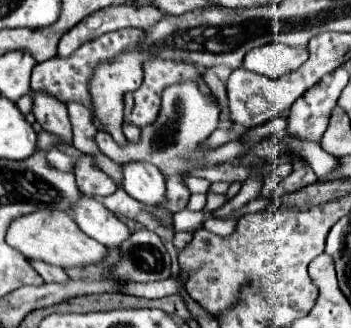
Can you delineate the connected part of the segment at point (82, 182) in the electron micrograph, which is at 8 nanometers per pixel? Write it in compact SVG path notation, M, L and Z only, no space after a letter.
M82 157L76 163L74 175L76 175L78 189L84 195L100 195L106 197L106 195L112 195L118 189L118 185L114 183L114 179L110 179L104 171L96 169L92 165L92 159L88 159L88 157Z

